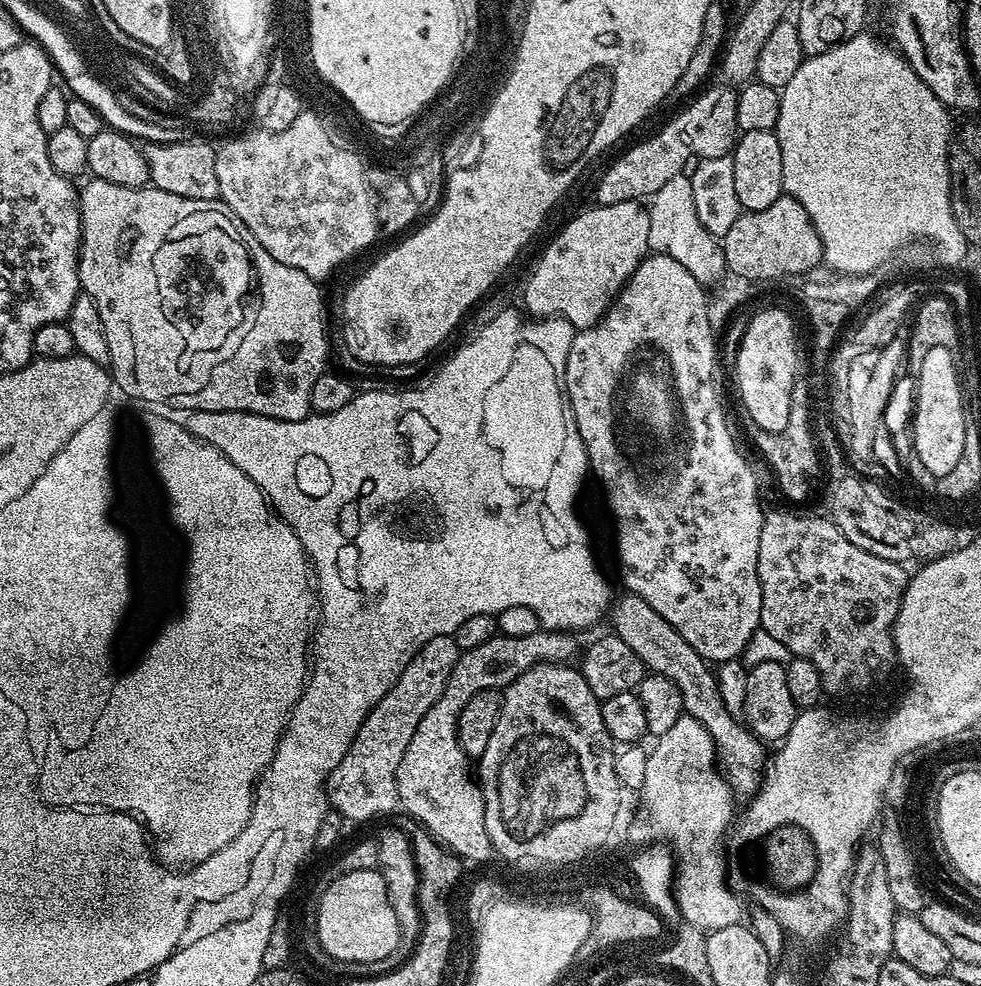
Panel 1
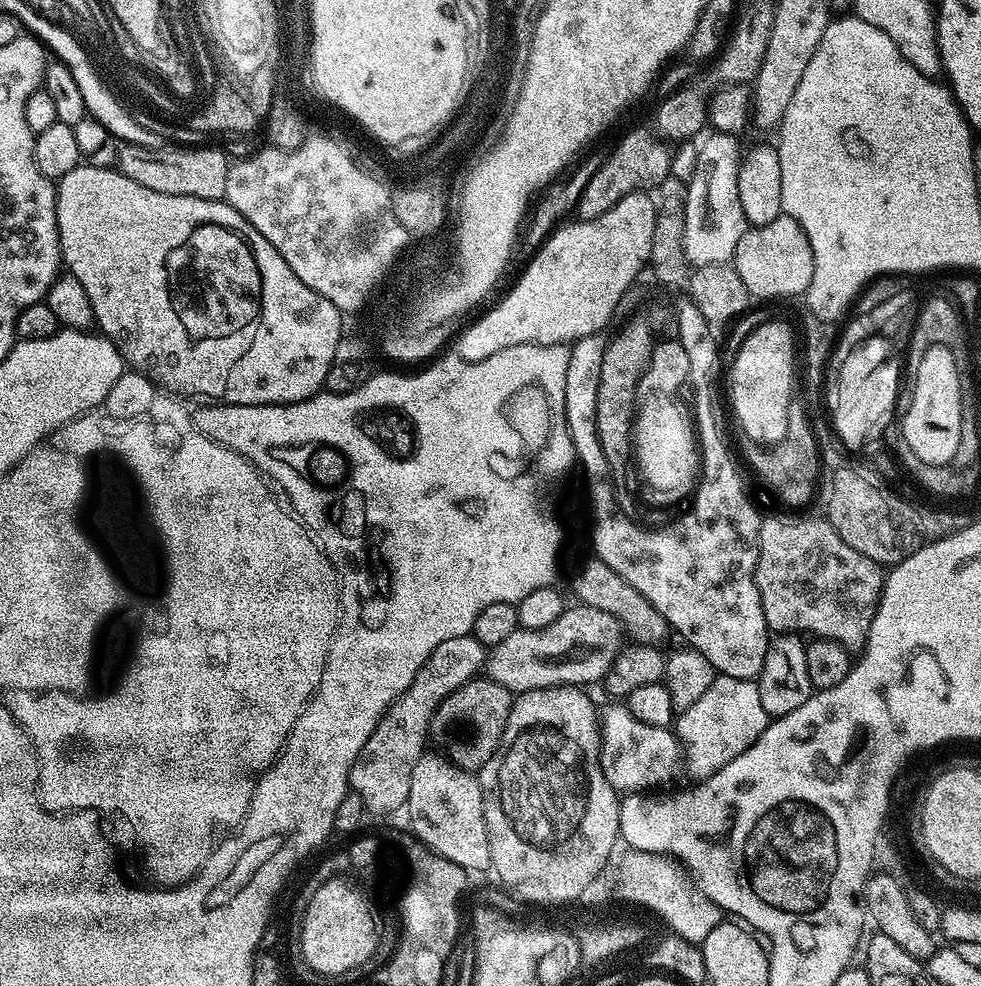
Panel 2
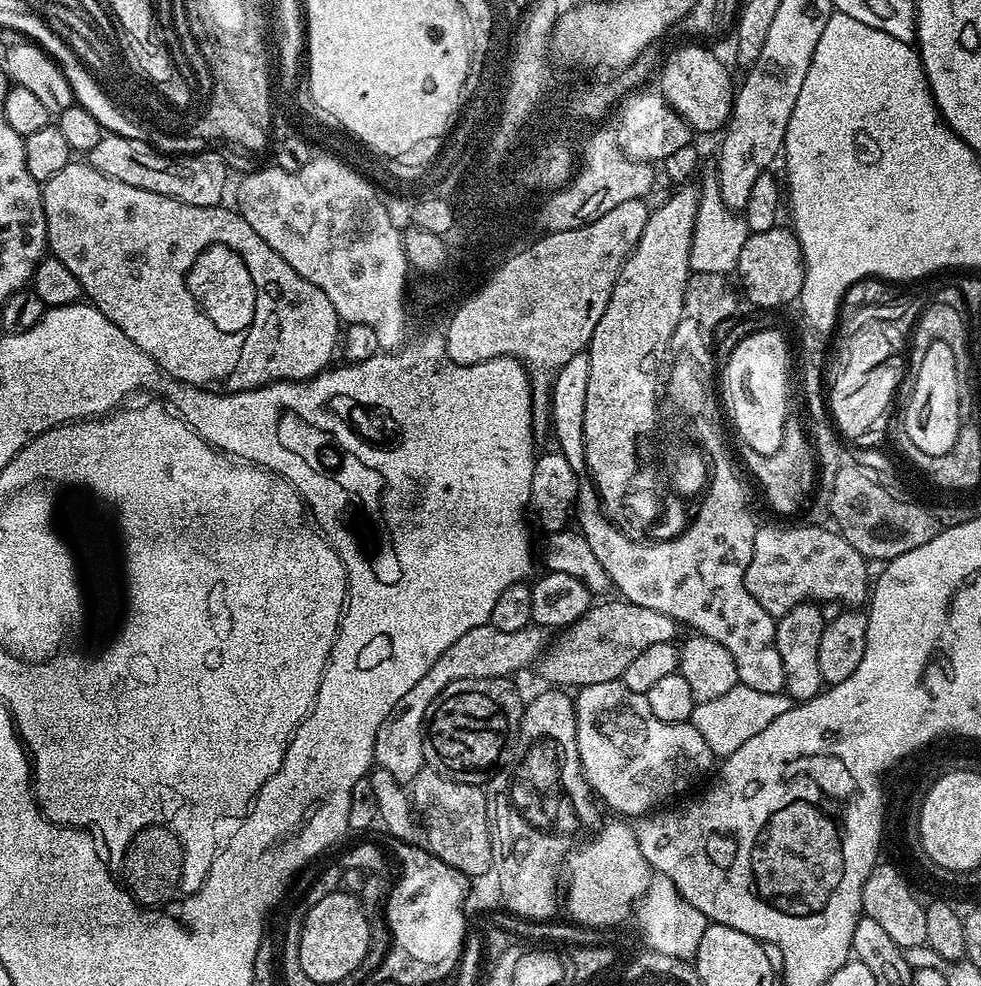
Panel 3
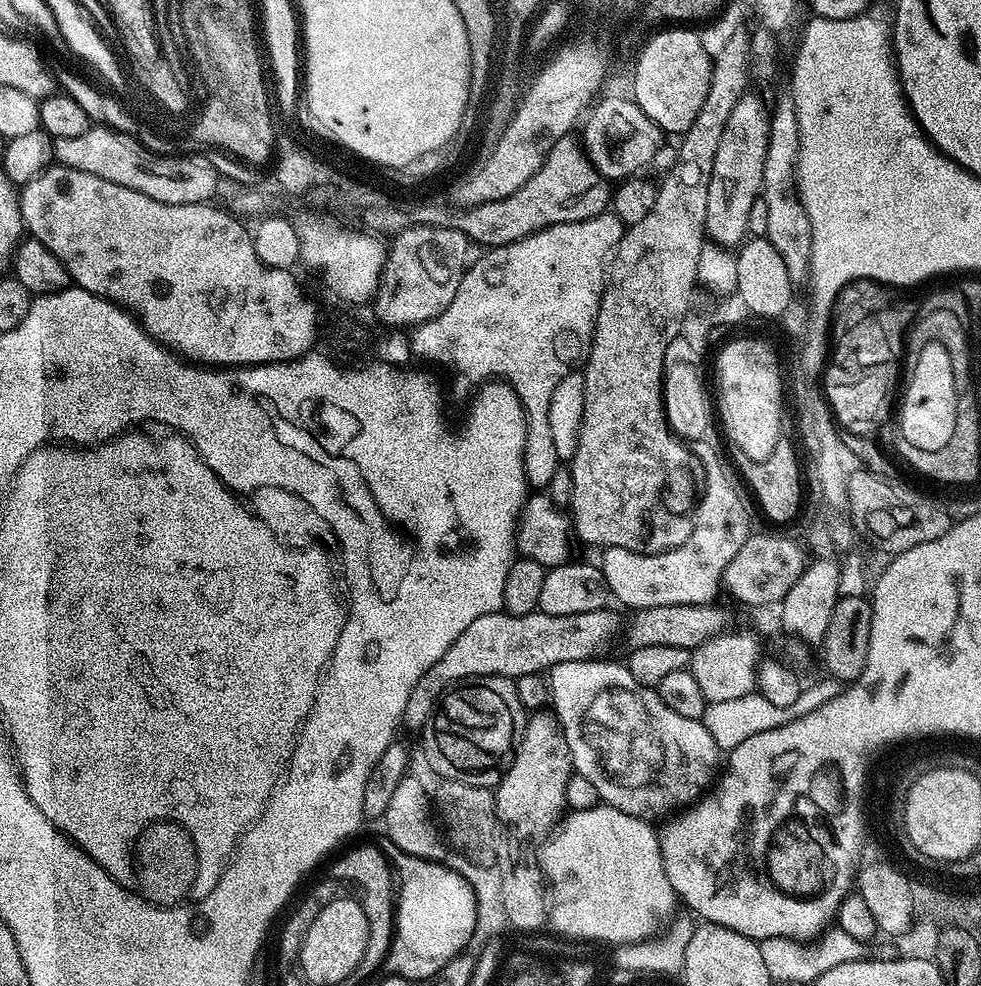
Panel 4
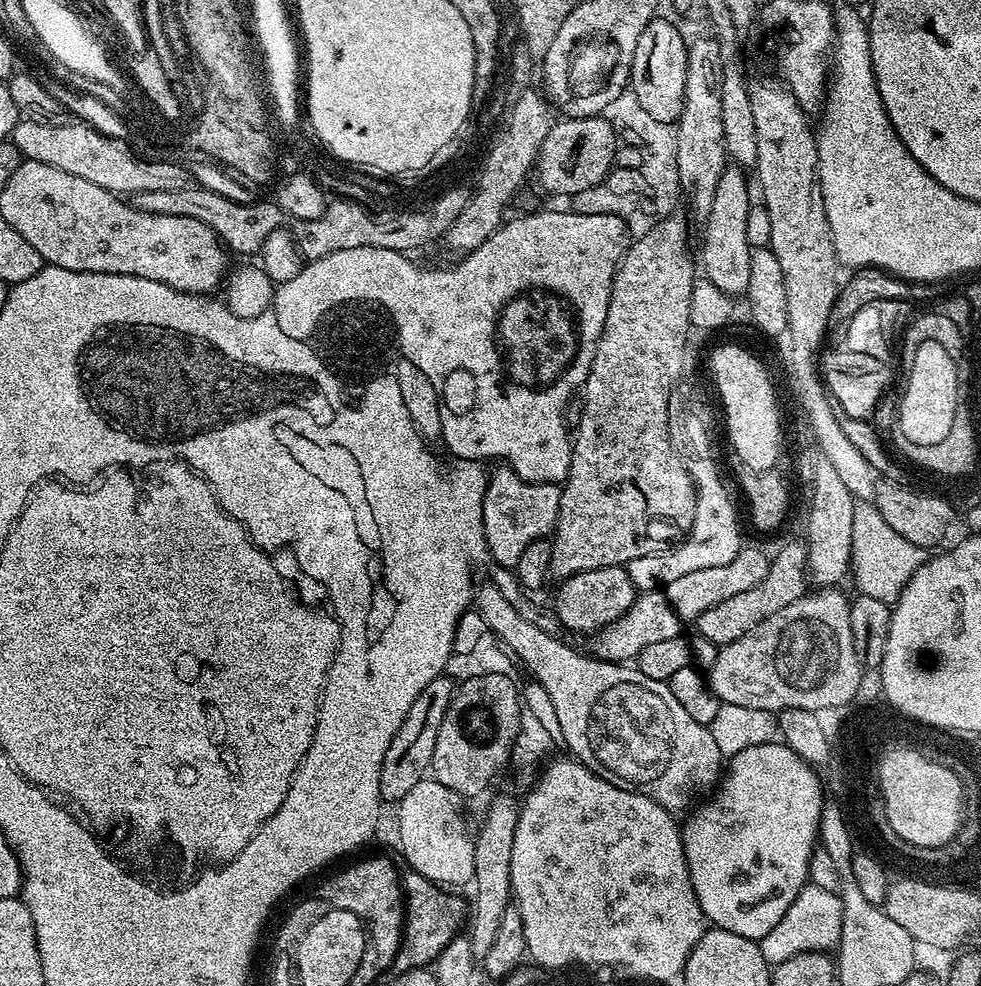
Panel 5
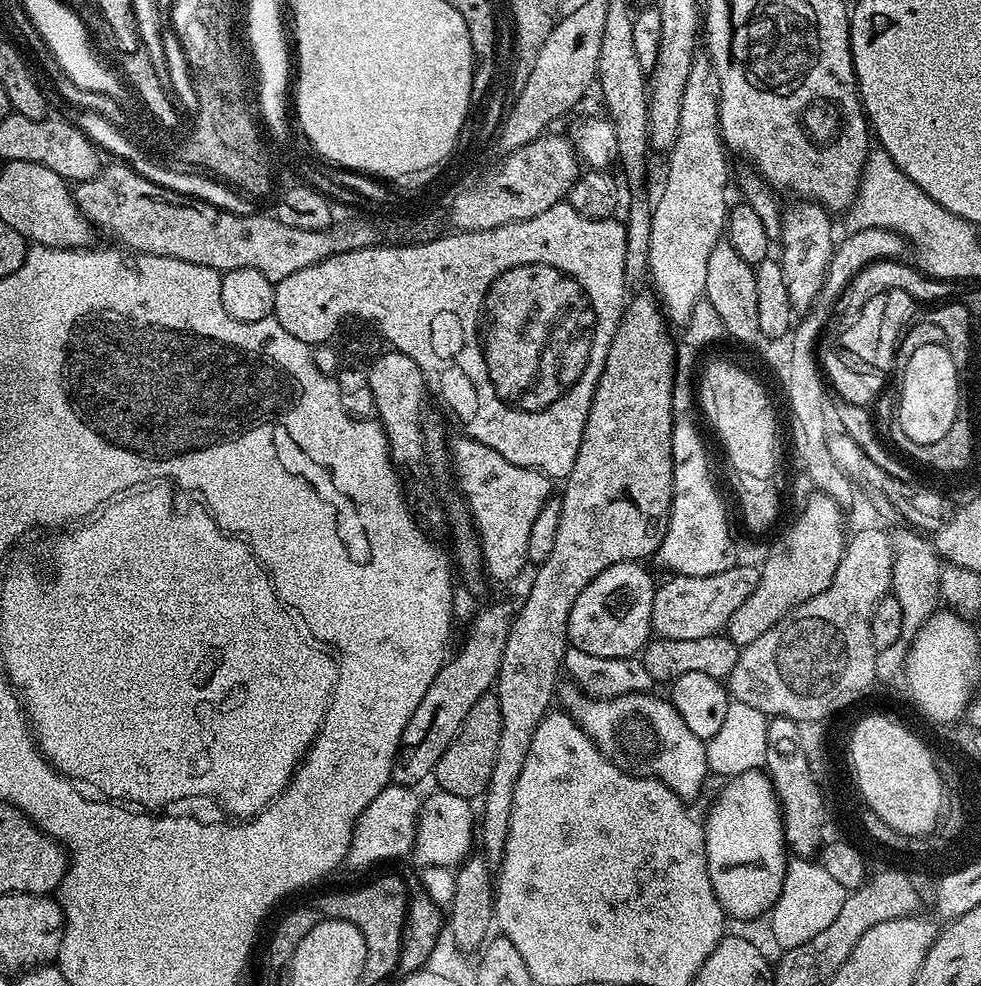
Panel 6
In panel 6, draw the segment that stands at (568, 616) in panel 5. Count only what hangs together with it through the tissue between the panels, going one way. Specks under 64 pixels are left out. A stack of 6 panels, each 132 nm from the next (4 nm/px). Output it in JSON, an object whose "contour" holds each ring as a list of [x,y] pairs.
{"contour":[[[640,562],[615,564],[594,578],[578,594],[568,619],[568,643],[573,648],[604,659],[635,657],[653,635],[652,611],[658,587]]]}

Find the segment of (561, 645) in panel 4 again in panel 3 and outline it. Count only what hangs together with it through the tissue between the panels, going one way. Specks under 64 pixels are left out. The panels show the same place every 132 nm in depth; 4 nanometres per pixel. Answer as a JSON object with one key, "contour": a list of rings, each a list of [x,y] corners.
{"contour":[[[490,623],[478,626],[474,630],[466,630],[422,678],[403,696],[394,702],[394,710],[382,722],[376,735],[376,745],[372,751],[375,763],[382,770],[389,771],[396,780],[411,782],[425,767],[424,763],[424,730],[432,704],[440,697],[442,690],[450,686],[450,682],[458,682],[466,678],[498,678],[499,676],[515,677],[515,672],[523,670],[527,664],[535,665],[541,652],[546,647],[545,629],[529,626],[517,633],[507,633],[491,626]]]}

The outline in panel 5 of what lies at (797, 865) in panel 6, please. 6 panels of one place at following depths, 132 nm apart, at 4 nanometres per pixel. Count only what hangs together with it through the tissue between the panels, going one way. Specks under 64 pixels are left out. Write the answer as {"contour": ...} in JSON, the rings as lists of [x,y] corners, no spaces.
{"contour":[[[813,884],[805,885],[778,925],[759,941],[763,958],[768,965],[775,966],[799,953],[833,949],[840,940],[843,913],[844,908],[836,892]]]}

